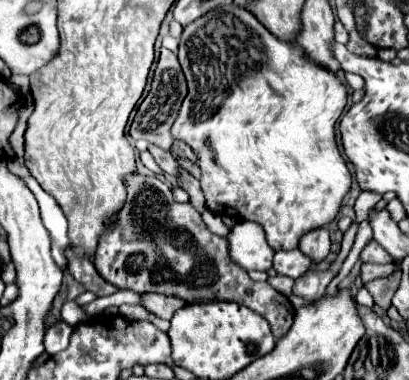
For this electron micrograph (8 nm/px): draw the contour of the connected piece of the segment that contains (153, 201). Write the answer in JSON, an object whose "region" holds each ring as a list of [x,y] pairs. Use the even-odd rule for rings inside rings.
{"region":[[[134,174],[126,180],[126,188],[128,188],[128,198],[126,198],[126,206],[120,212],[120,224],[116,224],[110,232],[102,234],[96,250],[94,266],[106,282],[112,282],[120,290],[158,292],[166,296],[178,296],[188,304],[214,302],[214,300],[236,302],[258,312],[262,318],[266,318],[274,338],[282,338],[288,332],[288,328],[294,322],[294,306],[290,304],[290,300],[280,292],[276,292],[268,282],[250,280],[248,272],[228,258],[226,240],[208,230],[200,212],[196,212],[190,204],[176,202],[172,198],[170,186],[158,180],[156,176]]]}

